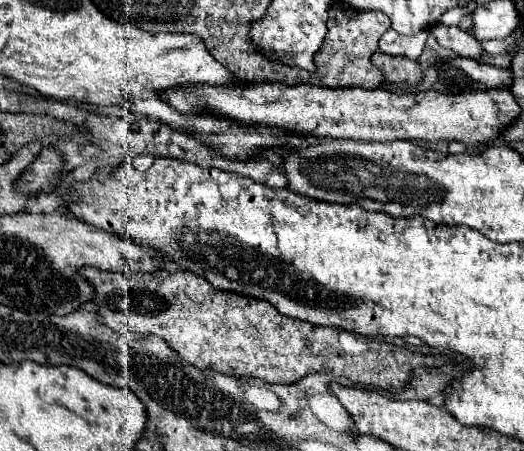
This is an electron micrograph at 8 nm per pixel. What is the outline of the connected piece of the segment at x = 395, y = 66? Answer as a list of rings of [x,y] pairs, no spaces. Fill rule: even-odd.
[[[375,51],[371,55],[371,61],[385,73],[387,81],[393,81],[397,85],[417,85],[421,79],[421,69],[419,63],[409,59],[409,57],[393,57],[381,51]]]

